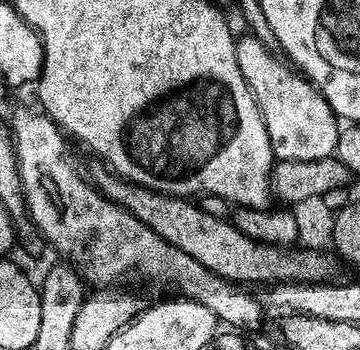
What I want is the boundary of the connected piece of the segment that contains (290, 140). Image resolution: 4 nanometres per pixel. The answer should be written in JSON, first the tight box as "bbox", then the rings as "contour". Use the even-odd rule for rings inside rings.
{"bbox":[236,36,342,160],"contour":[[[251,36],[236,39],[236,55],[238,68],[242,68],[242,76],[262,112],[273,155],[286,160],[333,157],[342,126],[319,90],[283,57],[268,51],[261,40]]]}

